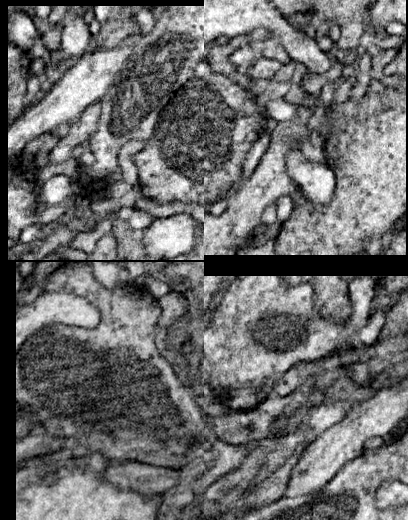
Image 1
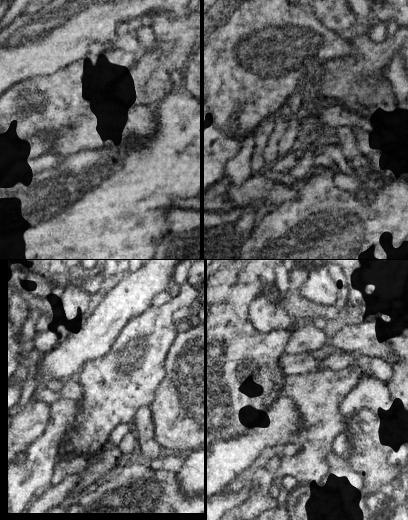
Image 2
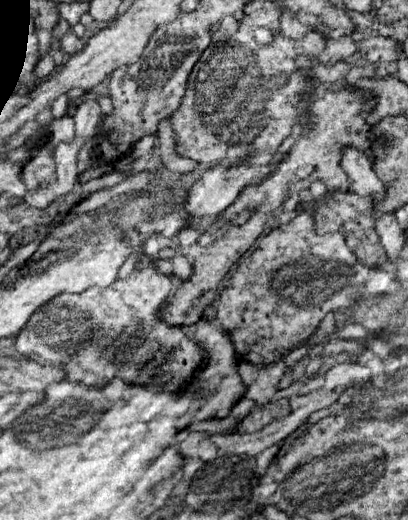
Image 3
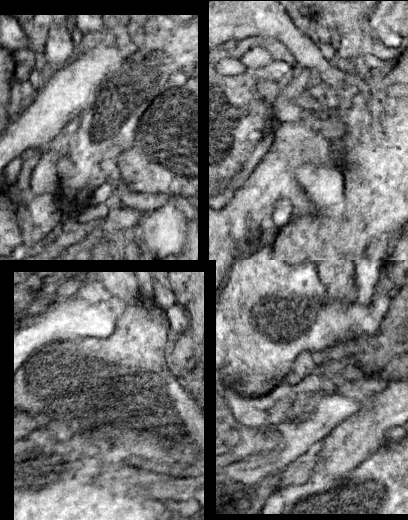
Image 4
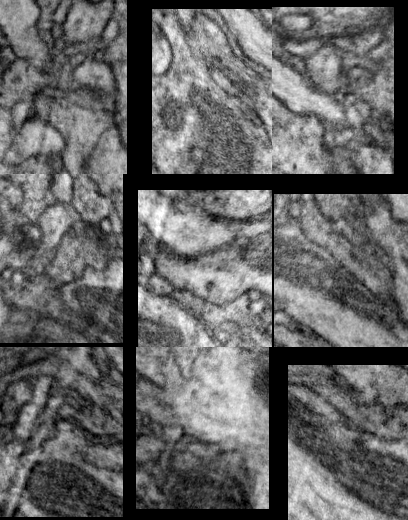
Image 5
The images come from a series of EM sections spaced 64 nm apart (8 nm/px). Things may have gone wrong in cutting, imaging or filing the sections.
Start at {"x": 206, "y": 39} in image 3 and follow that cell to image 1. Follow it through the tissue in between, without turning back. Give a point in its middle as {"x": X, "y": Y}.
{"x": 192, "y": 28}

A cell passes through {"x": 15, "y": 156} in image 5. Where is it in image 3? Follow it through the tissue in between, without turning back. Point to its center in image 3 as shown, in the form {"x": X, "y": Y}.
{"x": 393, "y": 97}

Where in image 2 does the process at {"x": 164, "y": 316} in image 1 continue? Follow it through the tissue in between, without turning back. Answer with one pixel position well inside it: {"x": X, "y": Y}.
{"x": 146, "y": 35}

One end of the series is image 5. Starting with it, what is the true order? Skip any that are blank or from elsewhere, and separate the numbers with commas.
5, 2, 3, 4, 1

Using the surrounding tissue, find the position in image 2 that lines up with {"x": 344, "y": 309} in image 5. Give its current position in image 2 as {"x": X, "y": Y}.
{"x": 62, "y": 30}

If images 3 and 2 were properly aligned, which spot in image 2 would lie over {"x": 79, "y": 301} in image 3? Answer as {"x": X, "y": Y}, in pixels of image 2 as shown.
{"x": 47, "y": 78}

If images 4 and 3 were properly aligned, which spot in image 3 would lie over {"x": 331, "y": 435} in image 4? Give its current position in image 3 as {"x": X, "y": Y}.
{"x": 336, "y": 401}

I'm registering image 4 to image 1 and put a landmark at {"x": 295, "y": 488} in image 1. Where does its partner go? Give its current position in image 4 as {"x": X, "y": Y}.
{"x": 321, "y": 473}

